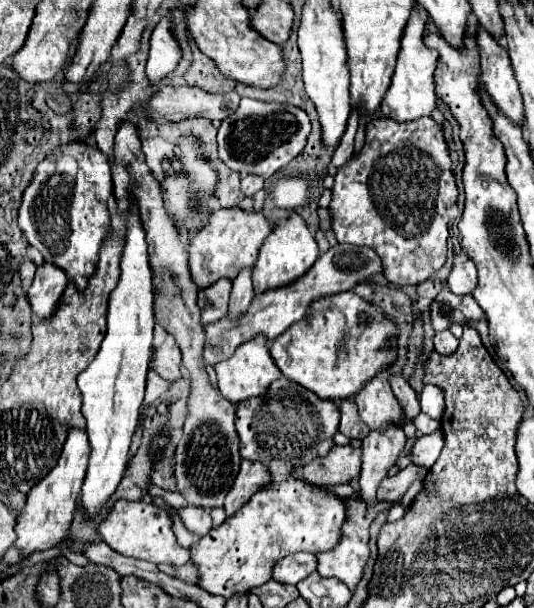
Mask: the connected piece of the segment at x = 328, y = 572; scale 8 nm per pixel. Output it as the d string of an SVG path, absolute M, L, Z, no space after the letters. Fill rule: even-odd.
M345 499L345 505L347 505L347 519L343 525L343 535L341 535L339 547L335 547L335 551L317 553L317 559L319 559L319 575L321 577L337 577L351 591L355 591L359 581L363 579L369 555L371 555L371 551L369 551L369 525L375 517L367 515L367 507L363 507L363 503L359 503L359 499Z

